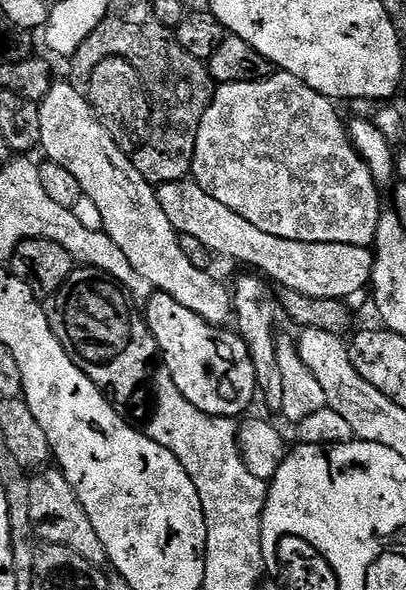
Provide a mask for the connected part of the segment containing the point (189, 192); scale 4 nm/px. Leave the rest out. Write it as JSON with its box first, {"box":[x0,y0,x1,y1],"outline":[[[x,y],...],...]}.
{"box":[156,179,374,301],"outline":[[[192,179],[158,185],[156,190],[159,207],[163,207],[163,215],[171,219],[171,227],[175,227],[178,234],[194,236],[218,258],[230,257],[241,265],[249,265],[245,267],[256,271],[274,286],[299,291],[301,295],[313,299],[345,301],[347,297],[364,290],[370,284],[374,256],[372,248],[351,243],[299,243],[295,239],[279,239],[279,235],[267,235],[267,231],[259,231],[255,223],[247,223],[243,215],[231,211],[231,207],[225,206],[224,203],[219,203],[219,199],[211,199],[211,195],[207,195],[207,191],[203,191],[203,187],[199,187]]]}

